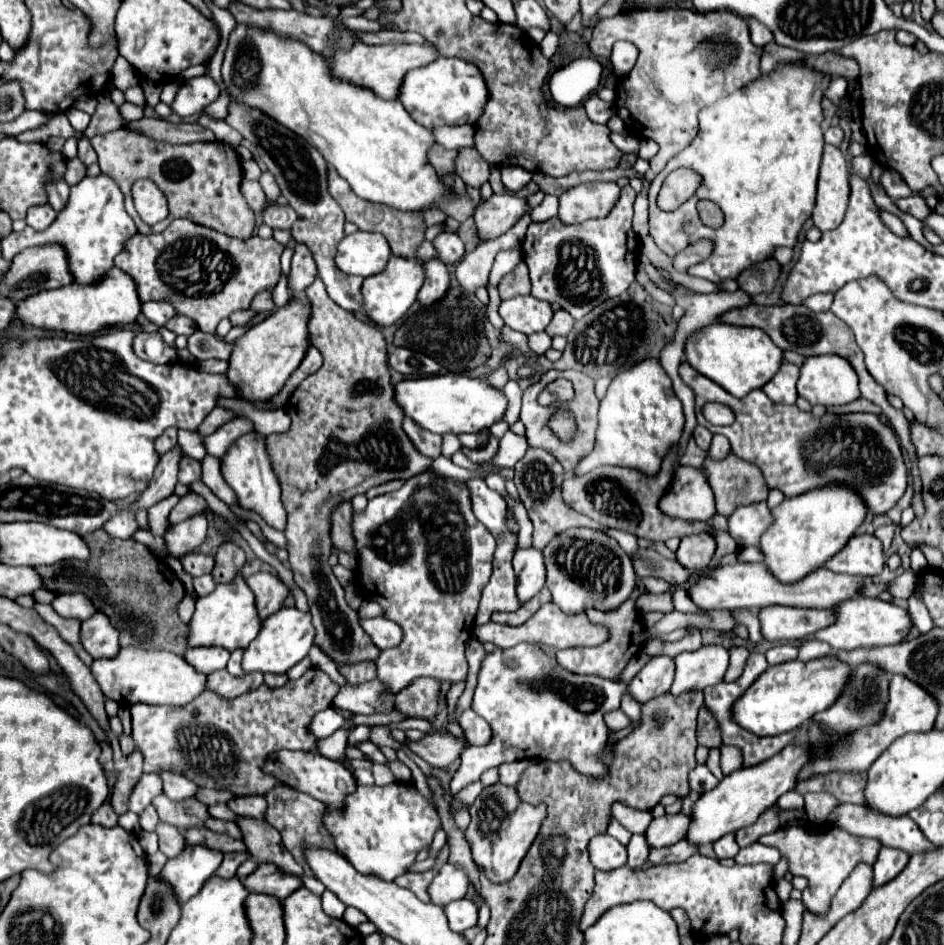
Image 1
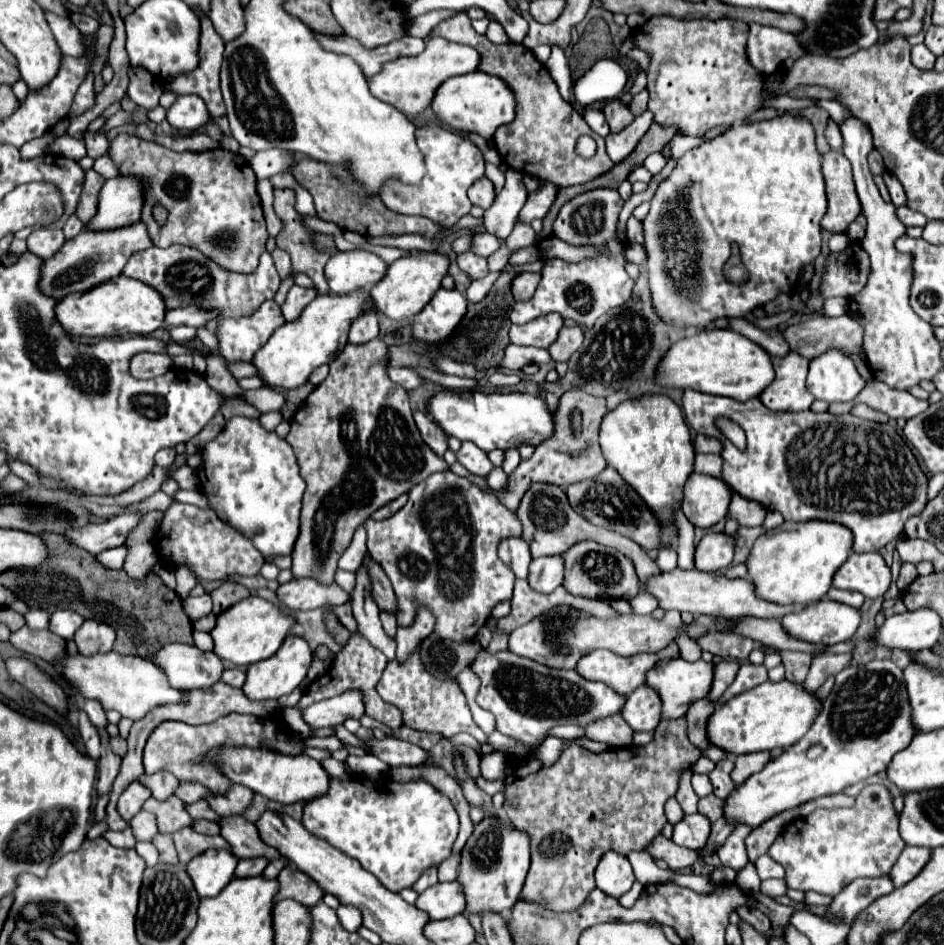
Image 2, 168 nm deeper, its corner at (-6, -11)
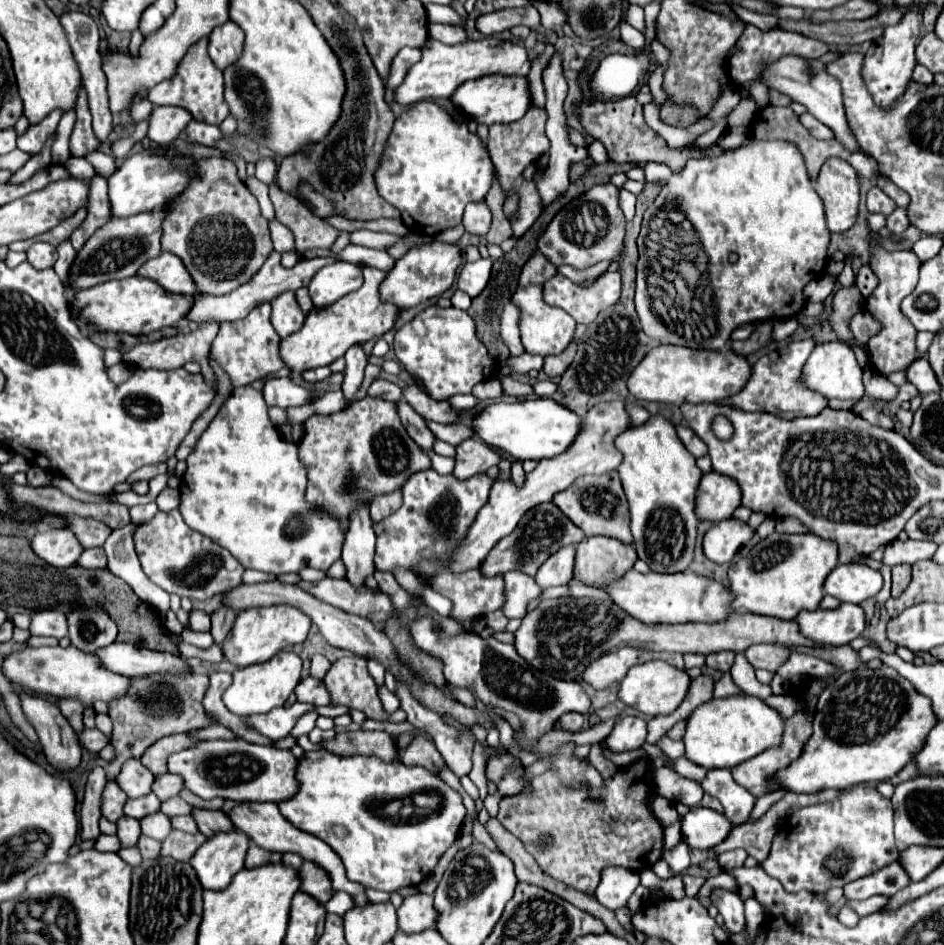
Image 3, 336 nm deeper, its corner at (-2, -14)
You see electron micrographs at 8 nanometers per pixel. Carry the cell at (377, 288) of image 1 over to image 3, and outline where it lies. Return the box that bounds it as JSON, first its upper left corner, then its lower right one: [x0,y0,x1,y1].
[380,242,462,310]

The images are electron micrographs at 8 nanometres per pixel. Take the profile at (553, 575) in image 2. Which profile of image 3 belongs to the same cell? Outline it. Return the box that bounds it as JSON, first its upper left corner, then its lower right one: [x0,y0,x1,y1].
[536,544,576,590]

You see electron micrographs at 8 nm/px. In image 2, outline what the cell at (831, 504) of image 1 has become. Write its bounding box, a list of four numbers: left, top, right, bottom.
[746,521,854,605]

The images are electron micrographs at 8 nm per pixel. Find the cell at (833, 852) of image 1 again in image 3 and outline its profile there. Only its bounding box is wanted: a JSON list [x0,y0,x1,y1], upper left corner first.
[760,784,898,894]

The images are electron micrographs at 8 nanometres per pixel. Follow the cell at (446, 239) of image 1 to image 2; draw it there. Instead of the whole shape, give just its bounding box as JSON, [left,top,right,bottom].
[456,251,488,279]

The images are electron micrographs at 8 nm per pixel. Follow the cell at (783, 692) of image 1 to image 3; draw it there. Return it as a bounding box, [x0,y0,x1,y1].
[682,696,784,770]

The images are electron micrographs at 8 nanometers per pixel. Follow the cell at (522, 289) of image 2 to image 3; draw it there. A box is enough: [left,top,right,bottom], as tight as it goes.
[520,252,556,286]

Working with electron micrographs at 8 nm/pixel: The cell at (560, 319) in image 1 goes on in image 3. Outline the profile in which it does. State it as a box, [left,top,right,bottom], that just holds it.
[542,342,576,378]

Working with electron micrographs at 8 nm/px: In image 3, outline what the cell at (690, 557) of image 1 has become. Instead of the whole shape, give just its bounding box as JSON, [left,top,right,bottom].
[702,518,754,564]

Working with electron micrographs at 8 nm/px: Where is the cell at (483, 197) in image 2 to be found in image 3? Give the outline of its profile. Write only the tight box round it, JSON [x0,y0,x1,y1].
[462,202,492,236]

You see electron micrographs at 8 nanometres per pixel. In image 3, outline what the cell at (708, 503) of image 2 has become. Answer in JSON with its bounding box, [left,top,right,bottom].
[696,472,742,520]

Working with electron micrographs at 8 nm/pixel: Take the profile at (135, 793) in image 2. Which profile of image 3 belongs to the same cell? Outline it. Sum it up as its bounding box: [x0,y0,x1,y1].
[102,782,128,822]

